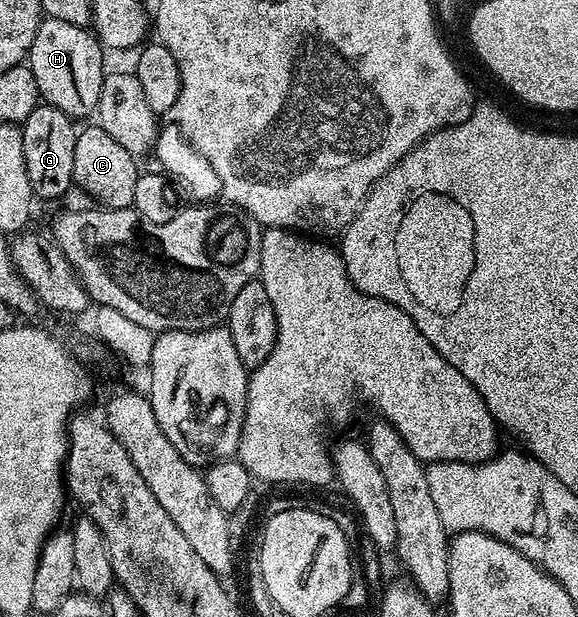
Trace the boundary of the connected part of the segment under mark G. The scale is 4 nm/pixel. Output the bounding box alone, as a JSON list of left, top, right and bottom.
[22,104,78,200]

